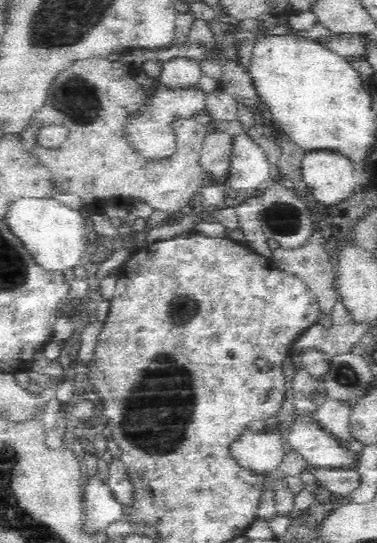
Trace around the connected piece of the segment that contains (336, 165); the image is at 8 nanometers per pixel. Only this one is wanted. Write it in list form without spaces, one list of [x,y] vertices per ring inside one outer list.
[[[332,150],[306,151],[301,161],[300,180],[323,206],[335,206],[353,196],[361,177],[348,158]]]

